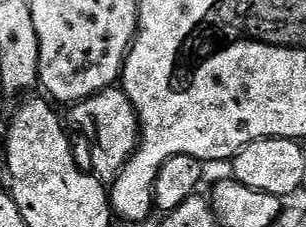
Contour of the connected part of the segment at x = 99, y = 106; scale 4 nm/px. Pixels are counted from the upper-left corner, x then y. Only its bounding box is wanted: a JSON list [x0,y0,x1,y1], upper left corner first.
[68,85,139,184]

